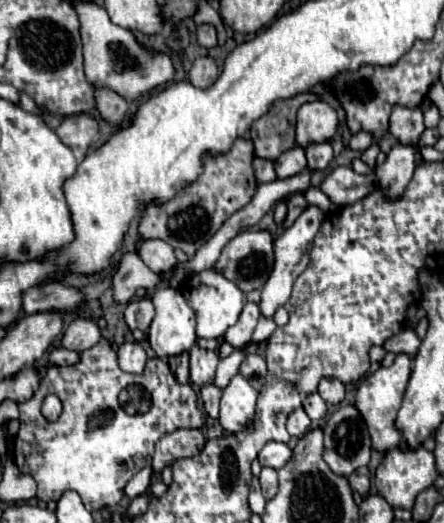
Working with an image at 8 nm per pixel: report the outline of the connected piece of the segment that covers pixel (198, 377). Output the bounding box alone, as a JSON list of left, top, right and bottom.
[188,344,218,386]

